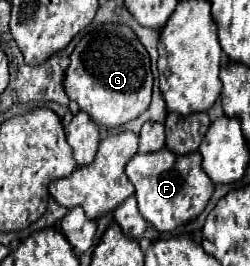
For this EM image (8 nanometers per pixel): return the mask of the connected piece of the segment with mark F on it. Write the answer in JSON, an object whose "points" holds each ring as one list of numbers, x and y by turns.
{"points":[[163,148,151,154,135,154,125,166,125,174,135,186,135,198,139,202,141,216,159,232,169,232,179,224,195,220,205,210,215,190,215,184,201,168,199,152,179,156]]}

